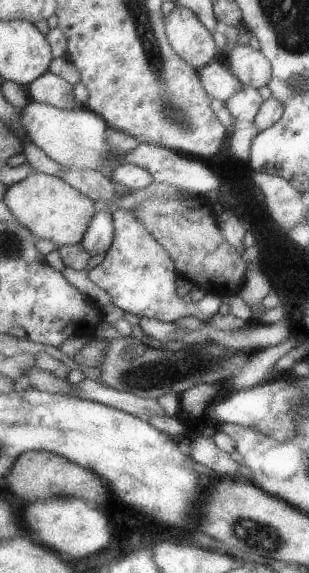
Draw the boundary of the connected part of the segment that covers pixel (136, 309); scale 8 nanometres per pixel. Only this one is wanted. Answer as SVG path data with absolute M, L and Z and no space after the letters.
M117 209L113 212L115 224L114 244L100 265L89 271L89 278L111 294L114 305L127 313L173 323L187 316L195 316L202 322L211 320L221 308L220 295L208 292L201 301L185 302L177 294L178 273L171 254L153 238L145 224L133 214L133 210Z

